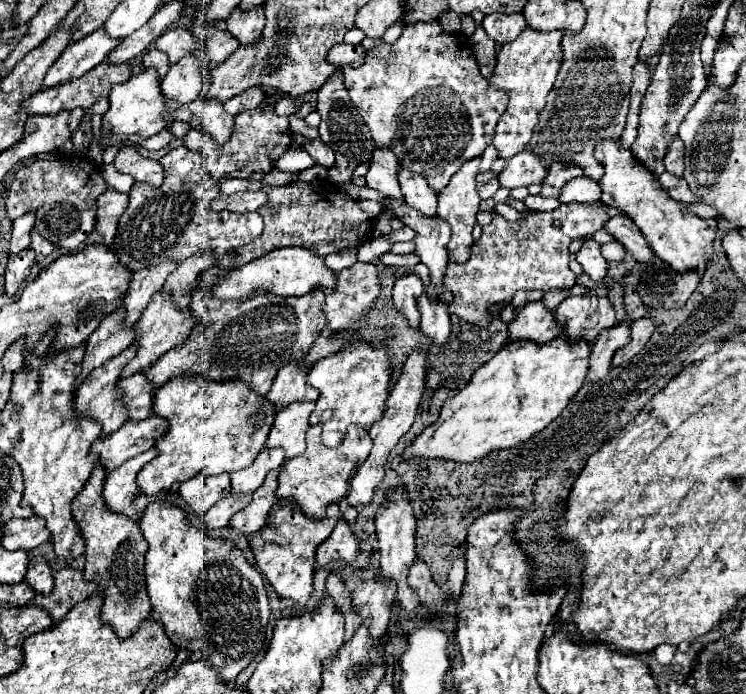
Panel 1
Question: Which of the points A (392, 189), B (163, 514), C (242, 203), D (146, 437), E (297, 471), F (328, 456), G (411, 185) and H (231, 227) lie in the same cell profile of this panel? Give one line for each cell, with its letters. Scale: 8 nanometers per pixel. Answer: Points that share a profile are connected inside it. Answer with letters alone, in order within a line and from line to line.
A
B
C
D
E F
G
H

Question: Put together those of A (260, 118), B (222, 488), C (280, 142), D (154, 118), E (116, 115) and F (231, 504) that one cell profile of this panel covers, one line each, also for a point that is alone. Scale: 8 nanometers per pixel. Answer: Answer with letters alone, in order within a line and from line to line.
A C
B
D E
F

